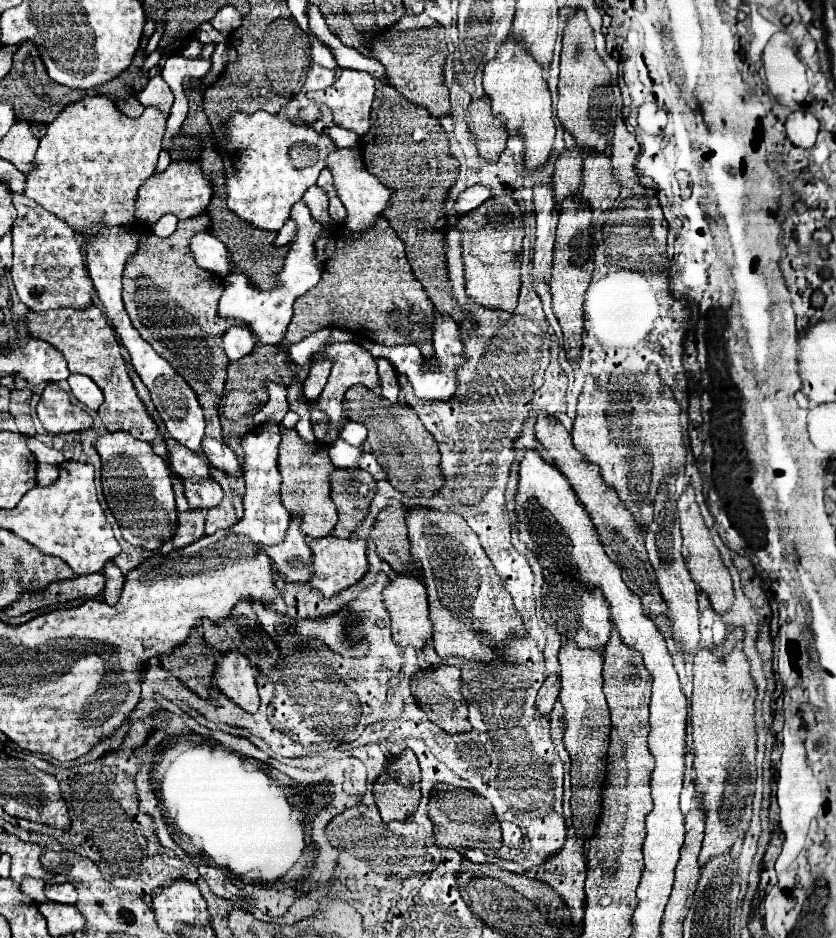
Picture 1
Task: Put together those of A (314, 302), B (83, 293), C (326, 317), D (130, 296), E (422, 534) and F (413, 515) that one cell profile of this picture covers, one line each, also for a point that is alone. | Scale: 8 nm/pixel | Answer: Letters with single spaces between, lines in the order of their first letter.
A C
B
D
E F

